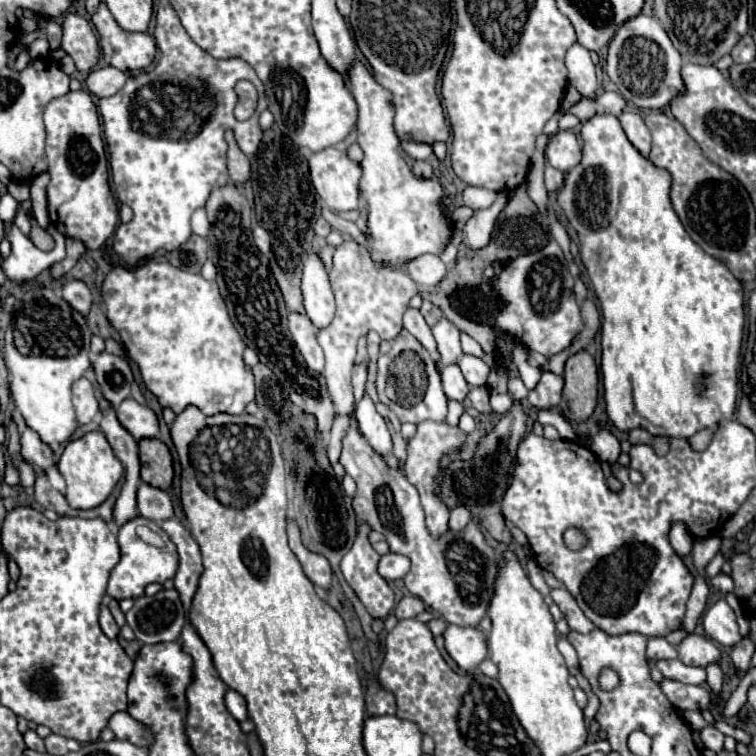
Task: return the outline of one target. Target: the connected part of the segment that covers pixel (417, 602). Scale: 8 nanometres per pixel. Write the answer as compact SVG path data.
M406 594L406 596L396 604L394 614L396 614L398 620L404 620L404 618L414 618L414 616L418 616L418 614L424 612L424 610L426 610L426 608L424 608L424 602L422 602L420 598Z

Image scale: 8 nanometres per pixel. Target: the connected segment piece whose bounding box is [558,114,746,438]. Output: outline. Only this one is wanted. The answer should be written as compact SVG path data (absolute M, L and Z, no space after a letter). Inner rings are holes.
M612 114L594 116L582 124L580 130L582 138L582 160L564 176L564 188L558 192L558 204L562 206L568 222L580 236L580 256L588 270L588 278L592 280L594 292L600 300L602 308L602 382L604 382L604 400L606 400L606 414L614 422L614 426L622 432L630 432L634 428L644 428L656 436L670 436L670 438L690 438L702 428L716 426L720 418L732 418L738 398L738 364L740 364L740 350L744 338L744 292L742 284L734 278L734 274L716 258L708 256L692 238L688 238L684 226L676 218L676 212L670 204L670 184L672 176L668 170L656 168L648 158L644 158L626 138L620 122Z

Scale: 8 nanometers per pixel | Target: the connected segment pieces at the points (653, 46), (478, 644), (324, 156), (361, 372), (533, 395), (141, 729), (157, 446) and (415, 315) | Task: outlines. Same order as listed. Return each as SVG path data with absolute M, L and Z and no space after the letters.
M638 14L624 22L616 36L610 40L606 72L610 80L618 86L620 94L642 110L658 110L668 106L676 96L684 92L684 80L680 76L682 58L672 46L666 30L654 16Z
M448 624L444 632L444 646L458 668L472 672L480 666L482 660L488 656L486 646L486 632L476 626L456 626Z
M324 148L312 154L308 164L310 180L330 210L358 210L358 180L362 176L360 164L352 162L346 152L338 148Z
M366 364L354 366L354 370L352 370L352 386L354 386L354 396L356 396L356 402L358 402L358 400L364 396L366 374L368 374L368 368L366 368Z
M544 372L538 386L534 390L530 390L530 404L534 404L536 408L550 408L554 404L560 404L562 400L562 386L564 380L562 376L556 376L552 372Z
M116 712L108 724L118 740L132 742L142 748L150 748L154 742L154 734L142 722L136 722L128 712Z
M144 438L140 442L140 462L142 462L140 474L146 484L160 490L168 490L172 486L170 450L166 448L164 442L156 438Z
M406 310L404 312L404 328L430 352L432 360L436 362L438 370L440 370L440 354L436 350L436 340L432 336L432 330L430 326L426 324L424 316L418 312L418 310Z

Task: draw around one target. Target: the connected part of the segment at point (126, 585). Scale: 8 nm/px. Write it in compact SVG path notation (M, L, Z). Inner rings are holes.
M136 516L132 518L128 524L124 524L120 530L118 530L118 546L120 546L120 562L114 566L112 574L110 574L110 580L108 580L108 596L116 598L116 600L122 600L122 598L138 598L144 594L144 588L152 582L158 582L162 584L164 580L168 578L174 578L176 574L176 568L178 568L178 552L176 552L176 546L172 544L172 540L168 538L168 534L152 520L148 518L142 518L142 516ZM138 526L148 526L150 530L154 530L156 534L160 534L166 542L164 548L156 548L156 546L150 546L150 544L144 544L138 536L136 536L136 528Z

